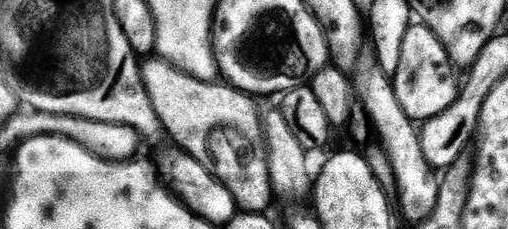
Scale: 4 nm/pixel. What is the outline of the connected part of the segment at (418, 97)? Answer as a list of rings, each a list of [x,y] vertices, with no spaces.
[[[412,23],[409,31],[405,31],[405,47],[401,47],[401,63],[397,67],[397,71],[393,74],[393,84],[397,101],[409,120],[414,123],[429,121],[435,116],[441,115],[457,100],[461,81],[460,78],[455,78],[455,73],[457,73],[456,66],[451,62],[451,57],[447,53],[443,39],[437,35],[433,35],[433,31],[429,31],[429,27],[425,27],[422,23]]]

